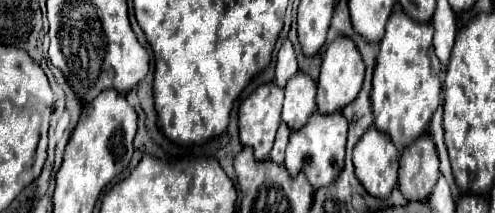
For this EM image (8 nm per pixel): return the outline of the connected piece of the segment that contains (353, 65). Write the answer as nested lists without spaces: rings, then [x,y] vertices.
[[[339,36],[335,38],[335,42],[331,42],[323,54],[323,62],[321,62],[321,74],[319,74],[319,82],[317,82],[317,108],[321,114],[331,114],[335,110],[345,108],[349,102],[353,102],[361,90],[363,84],[363,76],[365,76],[365,64],[359,56],[359,50],[355,48],[353,40],[347,40],[347,36]]]

